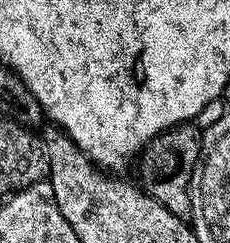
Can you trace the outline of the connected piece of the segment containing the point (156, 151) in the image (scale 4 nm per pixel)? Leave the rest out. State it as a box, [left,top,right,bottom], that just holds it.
[139,122,203,220]

